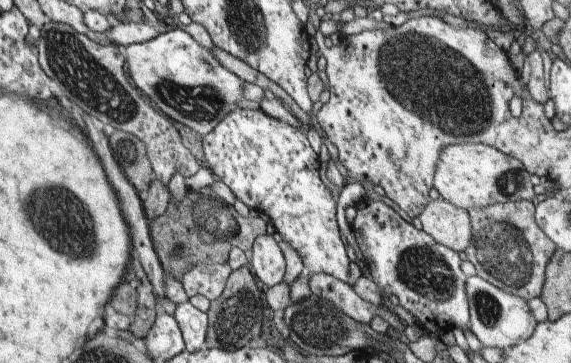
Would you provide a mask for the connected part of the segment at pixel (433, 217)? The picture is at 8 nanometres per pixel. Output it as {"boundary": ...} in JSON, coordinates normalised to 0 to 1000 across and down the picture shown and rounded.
{"boundary":[[[774,545],[755,551],[734,590],[729,614],[764,667],[800,697],[814,694],[825,678],[828,634],[820,579]]]}

